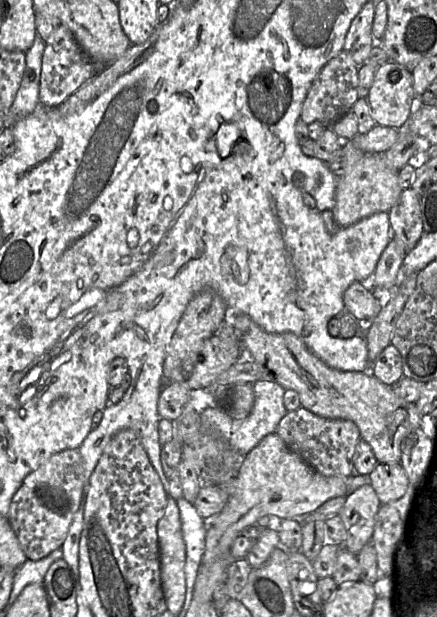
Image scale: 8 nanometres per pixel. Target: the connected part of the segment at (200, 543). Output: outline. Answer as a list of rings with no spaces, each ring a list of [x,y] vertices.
[[[181,498],[176,501],[186,546],[185,579],[186,592],[193,591],[199,566],[206,547],[208,523],[198,513],[193,504]]]

